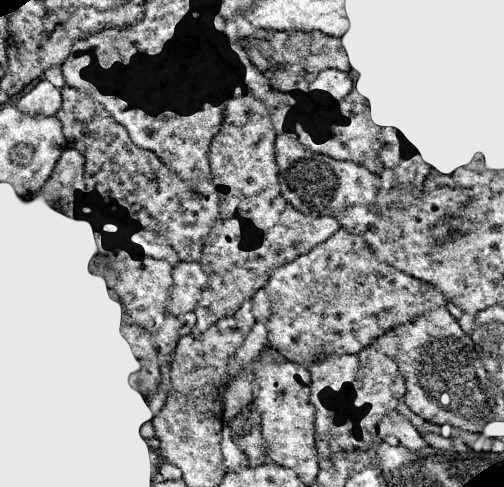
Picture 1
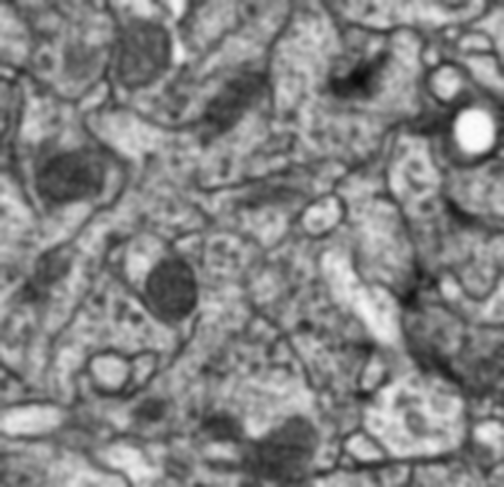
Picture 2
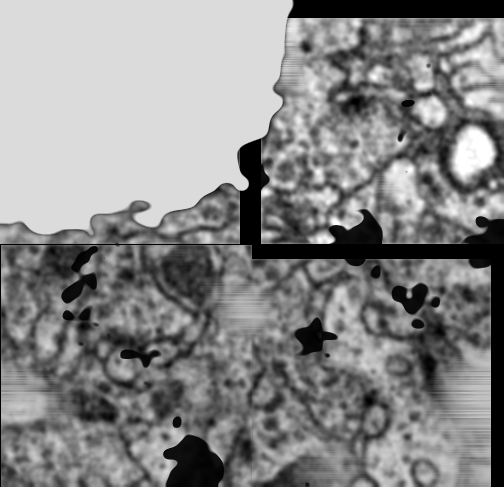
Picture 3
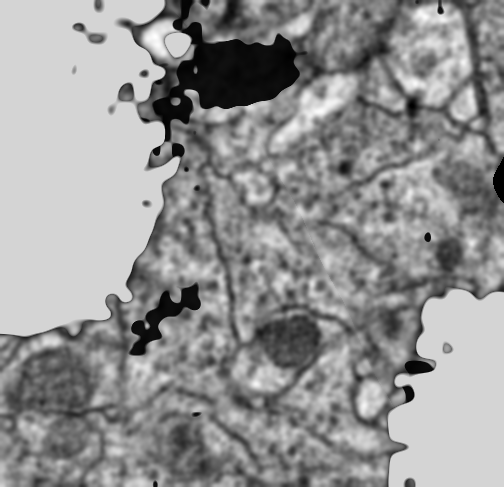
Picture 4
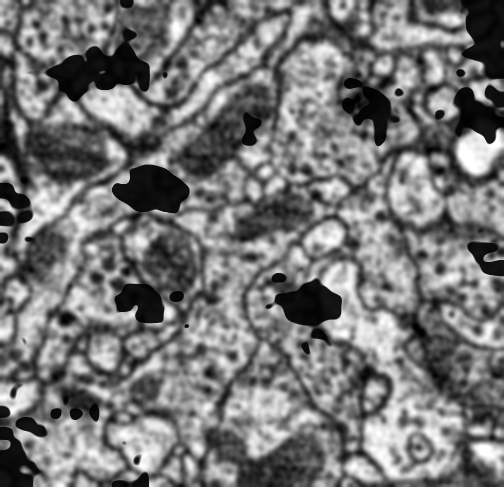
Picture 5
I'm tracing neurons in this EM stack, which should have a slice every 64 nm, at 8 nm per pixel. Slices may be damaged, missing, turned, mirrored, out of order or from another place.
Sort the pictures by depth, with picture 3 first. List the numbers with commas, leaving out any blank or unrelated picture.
3, 5, 2, 4, 1

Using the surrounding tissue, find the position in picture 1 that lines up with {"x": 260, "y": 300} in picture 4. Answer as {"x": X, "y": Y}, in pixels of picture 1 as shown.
{"x": 290, "y": 227}

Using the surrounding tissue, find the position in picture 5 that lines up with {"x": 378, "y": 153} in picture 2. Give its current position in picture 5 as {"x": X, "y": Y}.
{"x": 380, "y": 175}

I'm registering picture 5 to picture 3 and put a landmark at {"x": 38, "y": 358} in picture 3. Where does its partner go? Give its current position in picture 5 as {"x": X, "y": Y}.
{"x": 19, "y": 348}

